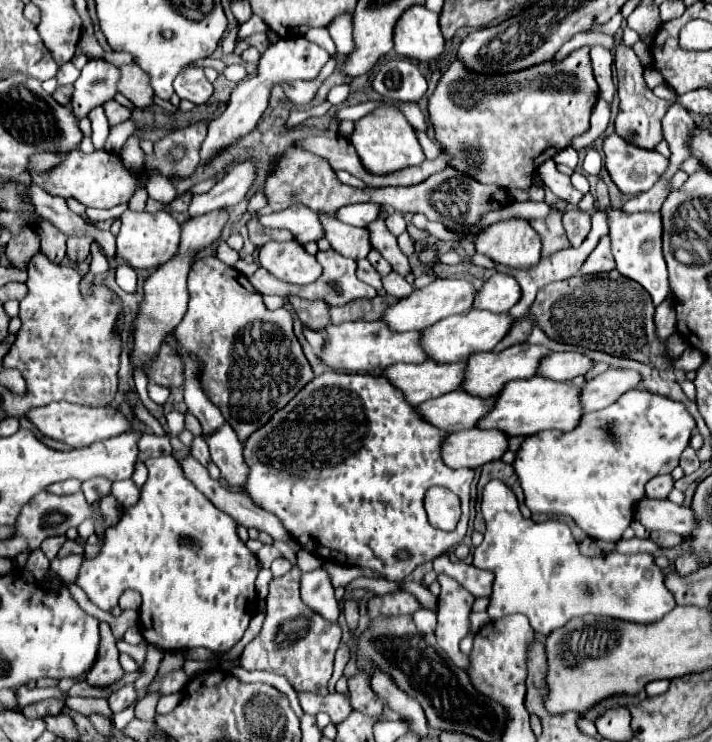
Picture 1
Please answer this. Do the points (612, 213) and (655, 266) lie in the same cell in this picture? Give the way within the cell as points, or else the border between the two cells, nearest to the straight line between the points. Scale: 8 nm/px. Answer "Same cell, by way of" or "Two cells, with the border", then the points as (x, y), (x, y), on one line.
Same cell, by way of (643, 257), (654, 262)

